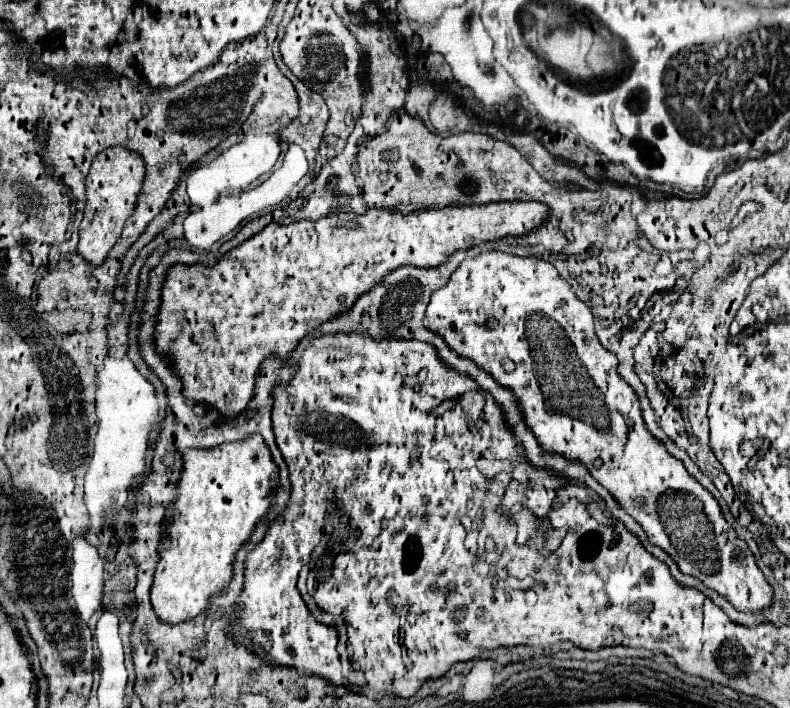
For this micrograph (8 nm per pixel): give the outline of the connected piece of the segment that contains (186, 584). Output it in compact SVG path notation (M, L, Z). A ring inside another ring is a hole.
M253 434L239 442L219 444L205 450L185 452L185 472L179 480L179 496L171 504L171 528L169 540L161 546L161 560L155 568L151 604L163 622L179 624L205 614L215 594L227 590L233 580L233 564L241 546L255 532L255 526L271 510L273 494L279 488L279 466L271 458L259 434Z

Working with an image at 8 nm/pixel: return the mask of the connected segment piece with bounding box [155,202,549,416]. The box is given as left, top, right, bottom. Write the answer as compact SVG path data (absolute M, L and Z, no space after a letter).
M491 202L417 210L411 214L389 210L369 210L365 216L333 214L315 222L293 222L289 226L271 222L259 234L229 250L213 268L175 264L167 272L155 330L157 350L173 360L189 400L207 404L221 416L235 416L253 398L255 378L265 358L277 356L279 360L289 360L305 334L319 330L323 322L353 308L365 292L371 292L393 270L401 266L435 268L457 250L469 250L481 242L507 236L527 236L547 220L549 208L543 202Z

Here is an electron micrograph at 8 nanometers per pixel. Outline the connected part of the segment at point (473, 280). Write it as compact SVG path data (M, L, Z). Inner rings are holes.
M487 252L467 258L465 264L451 274L449 282L433 292L425 312L425 326L435 334L441 334L451 350L469 356L473 362L481 364L481 368L489 370L499 384L513 388L517 400L521 400L525 422L531 426L543 448L547 452L565 454L571 460L581 460L591 476L601 482L619 500L625 512L645 528L649 540L671 554L681 572L697 576L741 612L761 612L771 604L773 590L755 564L747 542L737 538L735 530L725 522L717 500L689 475L683 462L669 454L665 446L651 436L635 390L617 372L619 360L609 354L595 336L591 308L575 296L553 264L541 258L521 258L505 252ZM575 352L585 360L585 368ZM627 464L633 464L633 472L627 472Z

